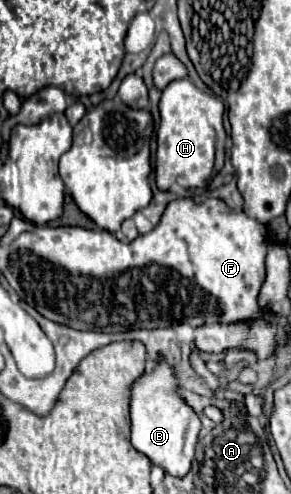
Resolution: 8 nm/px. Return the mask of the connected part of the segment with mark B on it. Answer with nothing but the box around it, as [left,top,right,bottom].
[131,359,201,477]

